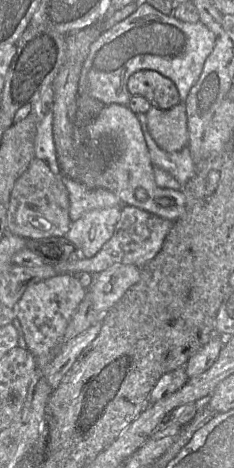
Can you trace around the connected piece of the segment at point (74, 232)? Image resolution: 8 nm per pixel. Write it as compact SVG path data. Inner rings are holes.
M121 206L96 209L72 222L66 237L76 247L79 257L93 257L112 237L121 214Z

